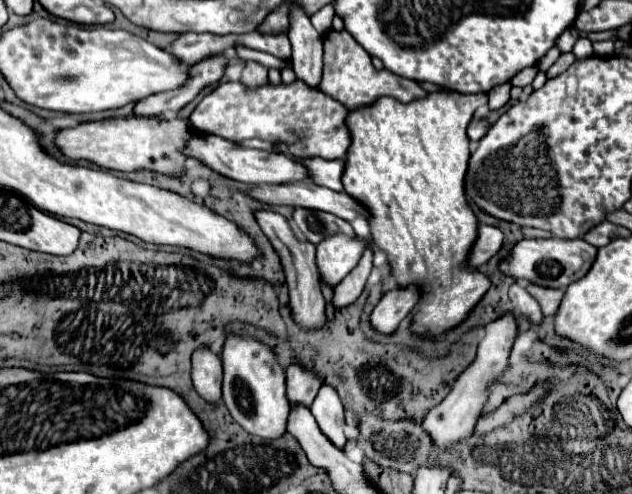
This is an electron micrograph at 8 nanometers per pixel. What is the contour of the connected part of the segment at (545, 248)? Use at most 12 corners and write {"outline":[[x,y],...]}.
{"outline":[[521,239],[499,261],[517,281],[565,289],[587,275],[583,239]]}

